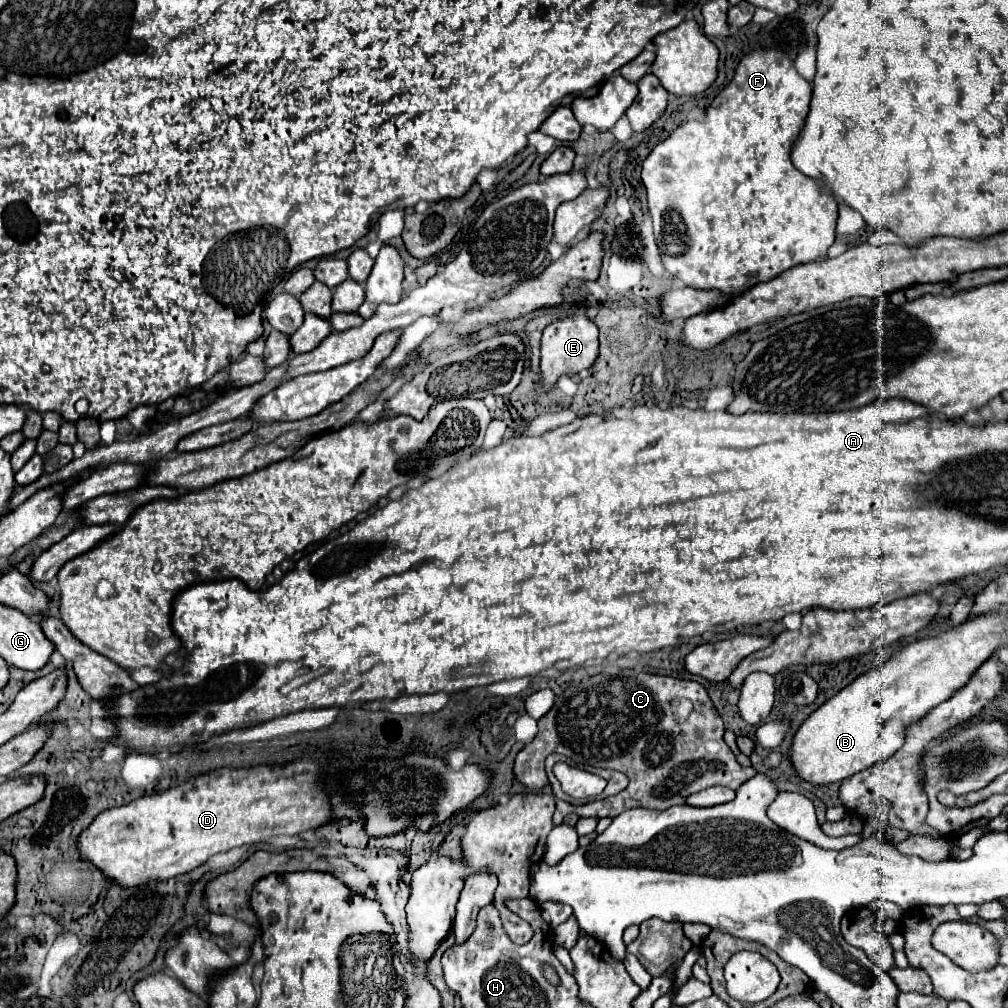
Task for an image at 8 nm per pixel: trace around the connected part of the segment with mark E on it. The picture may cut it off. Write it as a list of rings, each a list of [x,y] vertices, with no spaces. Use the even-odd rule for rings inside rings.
[[[577,301],[573,305],[573,313],[565,319],[553,321],[543,329],[541,337],[541,381],[543,389],[553,387],[559,375],[571,375],[579,373],[583,369],[589,369],[599,353],[599,329],[593,323],[593,319],[587,315],[587,305],[583,301]]]

